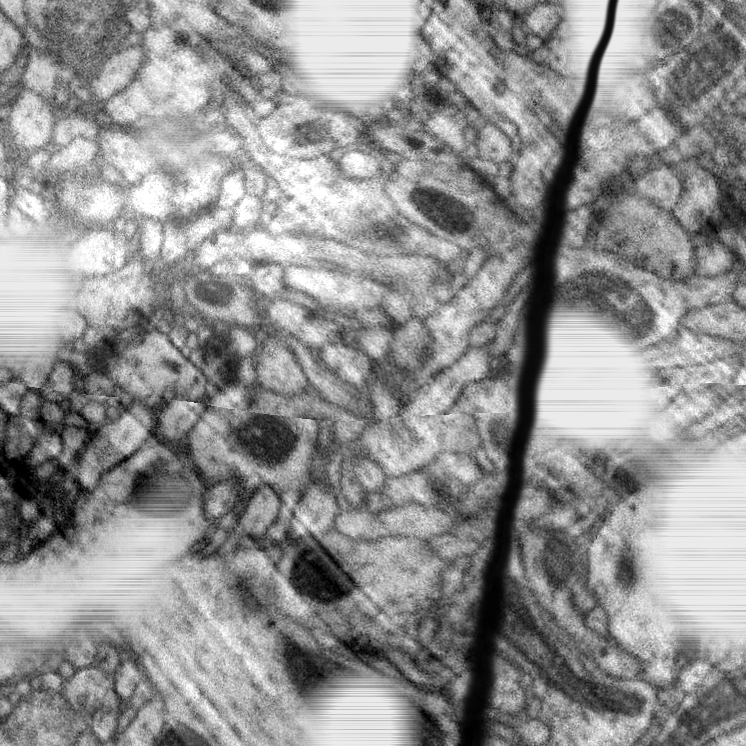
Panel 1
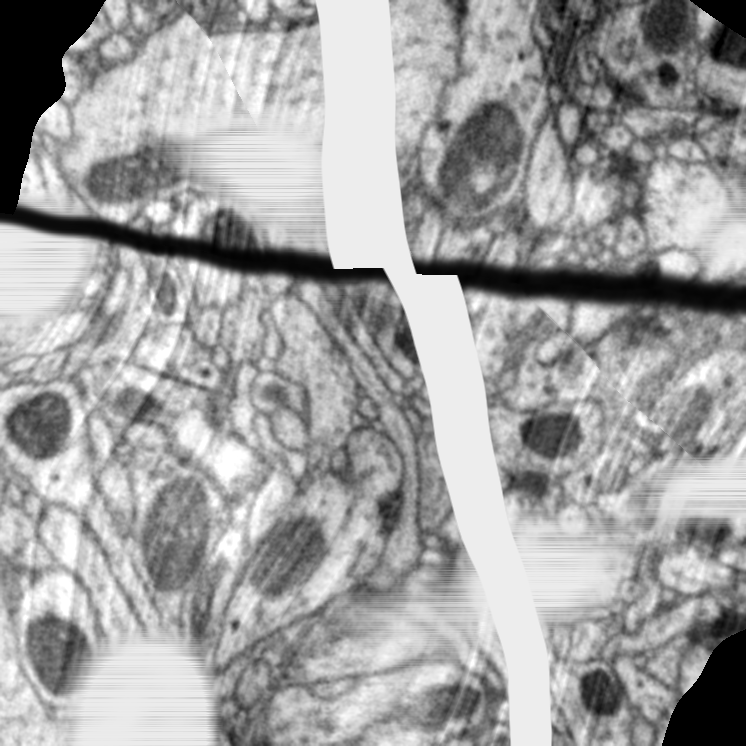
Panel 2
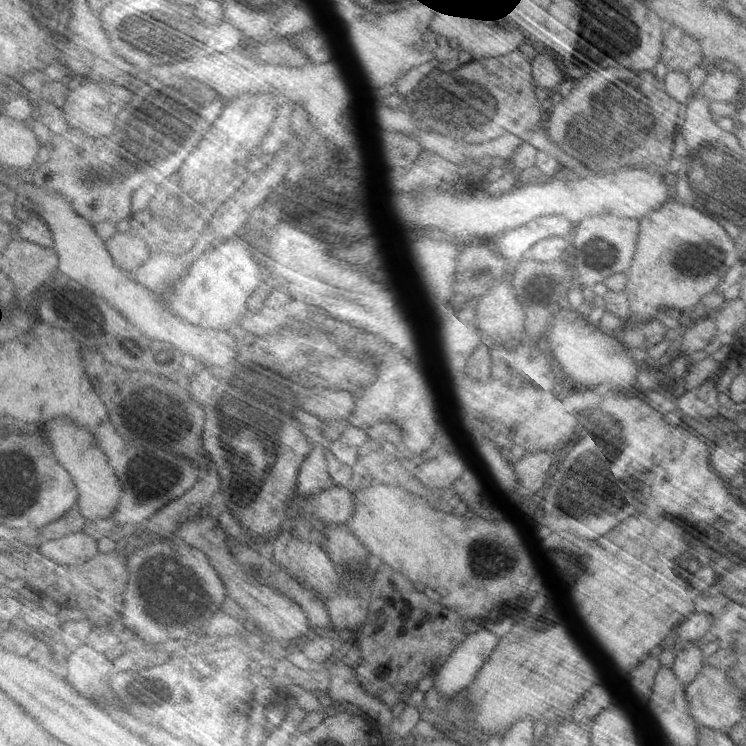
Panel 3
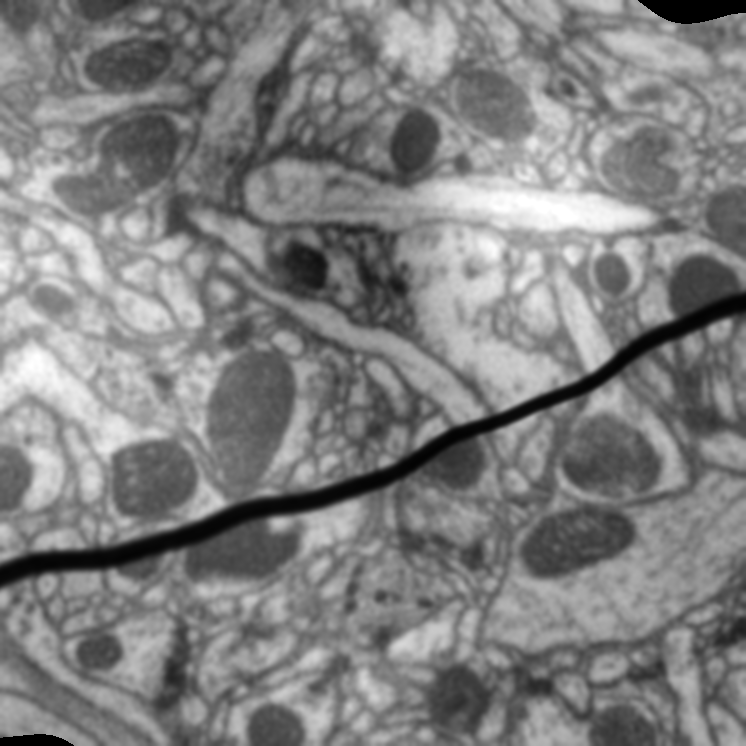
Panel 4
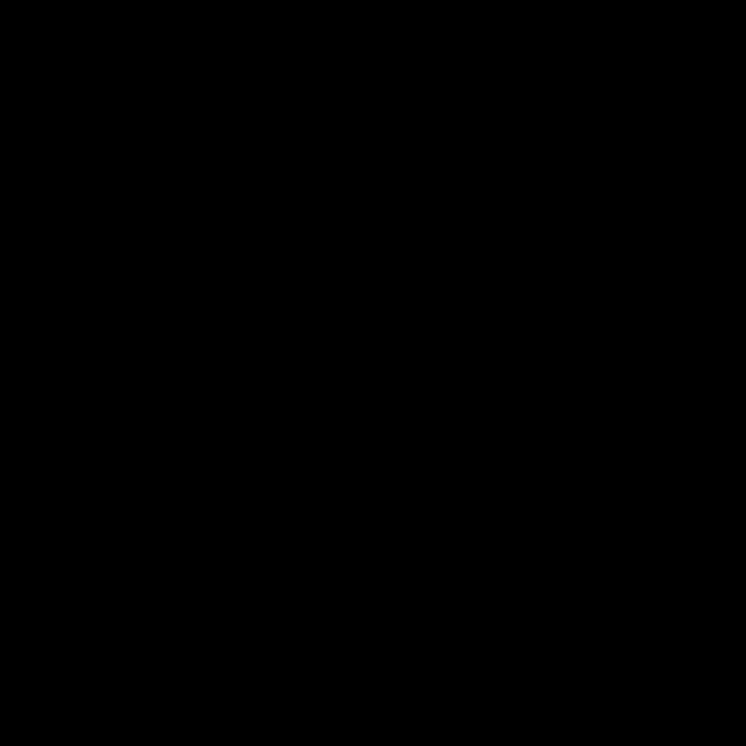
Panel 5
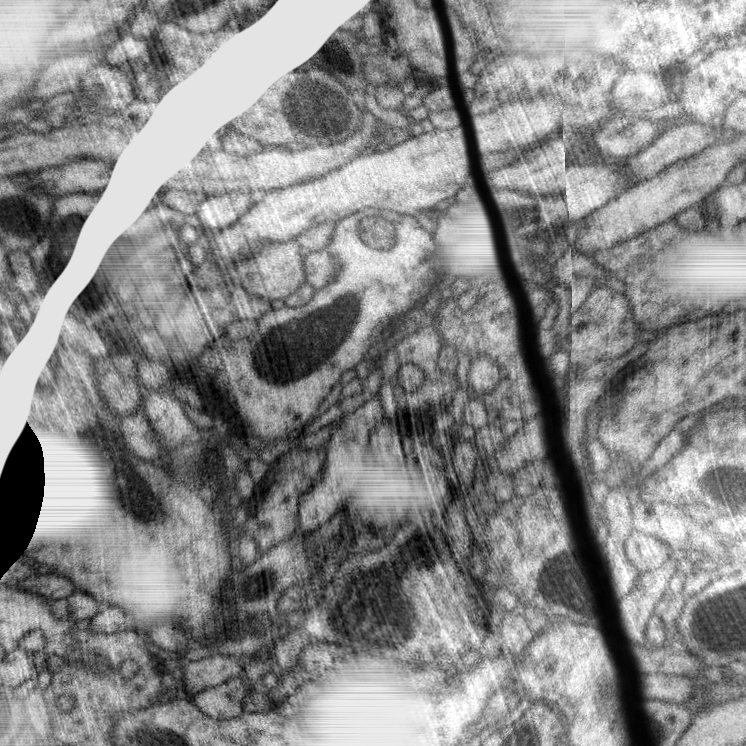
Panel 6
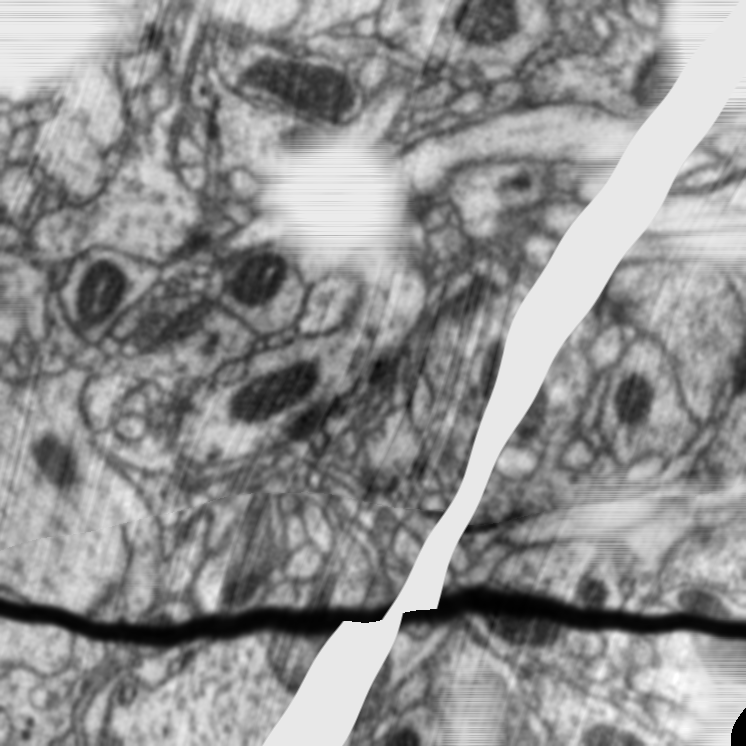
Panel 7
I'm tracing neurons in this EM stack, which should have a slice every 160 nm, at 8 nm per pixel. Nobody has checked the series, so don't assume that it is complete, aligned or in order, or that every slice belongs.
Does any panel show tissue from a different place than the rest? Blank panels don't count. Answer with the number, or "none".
none

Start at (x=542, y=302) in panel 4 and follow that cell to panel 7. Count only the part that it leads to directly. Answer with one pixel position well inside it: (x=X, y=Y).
(x=263, y=293)

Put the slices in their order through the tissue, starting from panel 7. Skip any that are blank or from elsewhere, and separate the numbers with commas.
7, 6, 4, 3, 2, 1

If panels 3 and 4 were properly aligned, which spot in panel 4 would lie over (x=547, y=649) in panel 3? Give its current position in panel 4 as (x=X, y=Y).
(x=516, y=618)

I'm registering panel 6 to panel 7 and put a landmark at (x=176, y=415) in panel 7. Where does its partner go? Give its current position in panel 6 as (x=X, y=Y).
(x=212, y=384)

